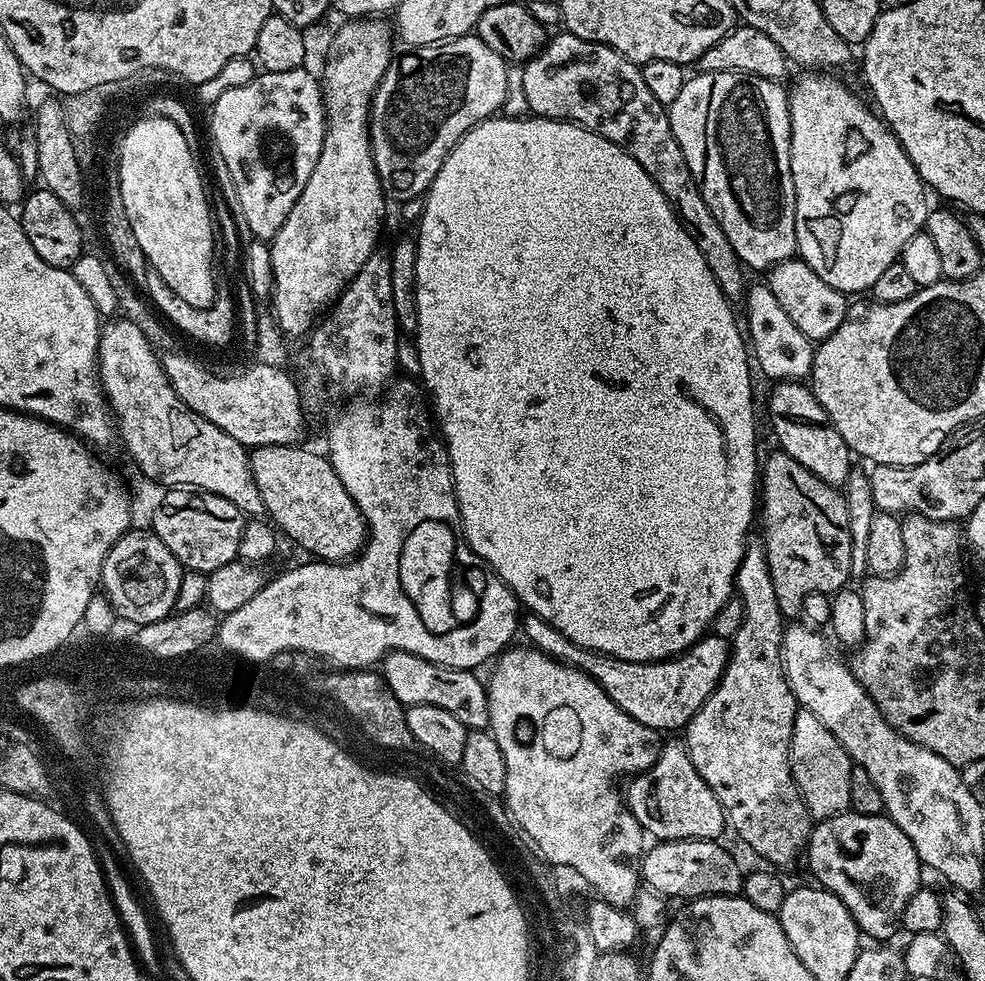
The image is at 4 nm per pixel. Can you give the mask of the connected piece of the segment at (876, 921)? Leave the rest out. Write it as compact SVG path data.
M851 810L840 812L837 816L821 819L812 829L808 838L806 860L808 868L819 887L833 892L850 910L854 922L865 937L873 936L873 941L884 942L887 936L898 932L898 925L903 921L906 902L914 898L914 894L922 887L920 870L922 863L915 852L910 838L899 829L899 826L887 814L871 816Z

